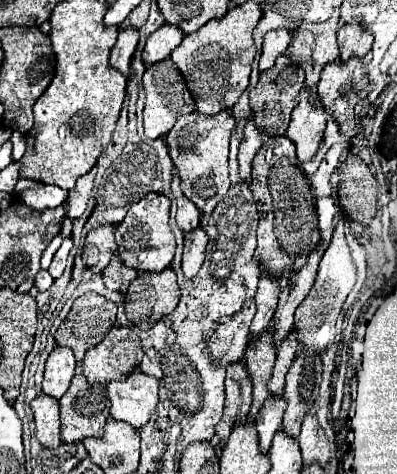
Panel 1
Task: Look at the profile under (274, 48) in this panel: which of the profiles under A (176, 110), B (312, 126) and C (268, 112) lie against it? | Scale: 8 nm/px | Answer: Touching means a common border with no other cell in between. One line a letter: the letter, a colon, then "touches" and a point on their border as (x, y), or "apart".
A: apart
B: apart
C: touches (274, 62)

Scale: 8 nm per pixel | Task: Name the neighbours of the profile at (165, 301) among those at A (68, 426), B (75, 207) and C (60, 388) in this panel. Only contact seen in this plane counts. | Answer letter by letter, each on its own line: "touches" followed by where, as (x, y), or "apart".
A: apart
B: apart
C: apart

